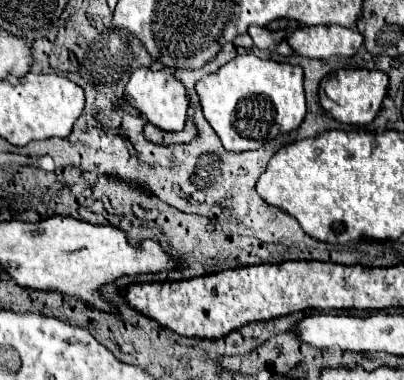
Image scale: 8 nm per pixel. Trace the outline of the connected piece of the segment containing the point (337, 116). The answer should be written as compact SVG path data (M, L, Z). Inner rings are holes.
M342 68L332 74L328 74L322 84L320 84L320 104L322 108L338 122L342 124L354 124L354 126L364 126L370 124L386 96L388 90L388 74L380 70L352 70L352 68Z

